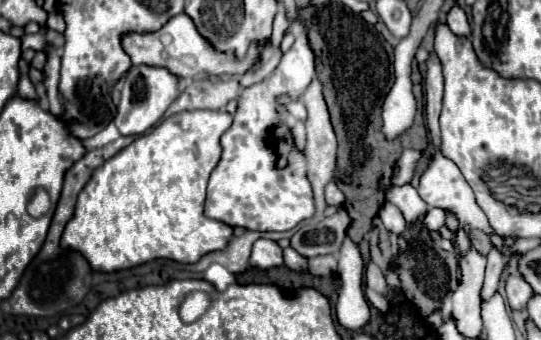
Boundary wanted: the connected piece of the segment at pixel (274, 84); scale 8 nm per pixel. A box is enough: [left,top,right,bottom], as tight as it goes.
[205,28,315,230]

